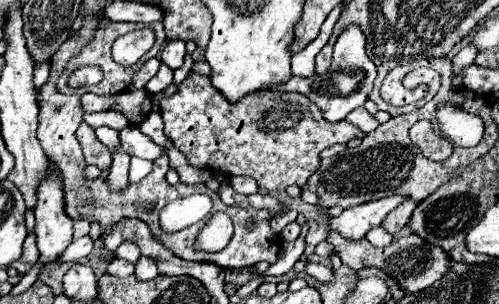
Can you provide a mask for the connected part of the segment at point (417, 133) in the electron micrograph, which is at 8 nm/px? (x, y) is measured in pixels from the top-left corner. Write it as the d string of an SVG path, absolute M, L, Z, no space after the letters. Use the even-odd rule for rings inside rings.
M418 121L416 125L412 125L410 139L414 145L420 147L424 157L434 159L434 161L440 159L440 139L444 139L444 137L434 133L430 121Z

